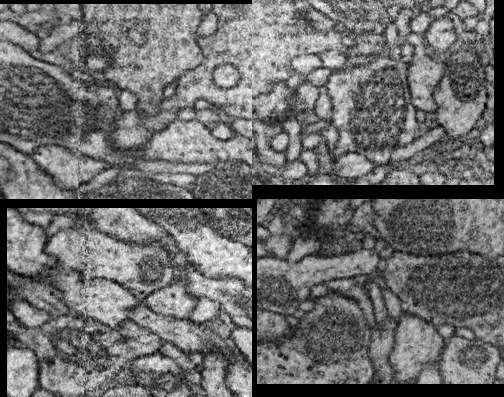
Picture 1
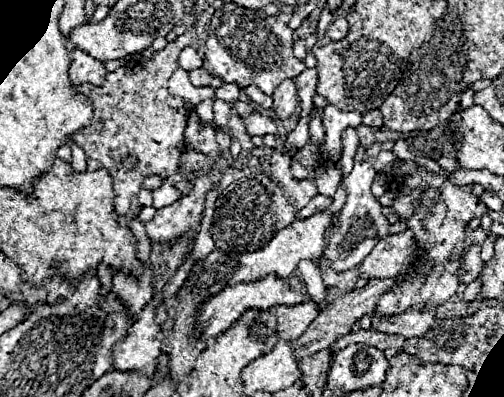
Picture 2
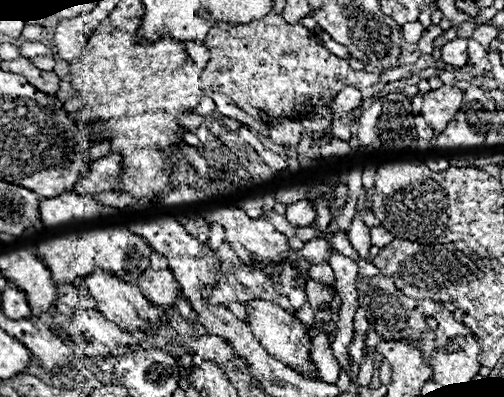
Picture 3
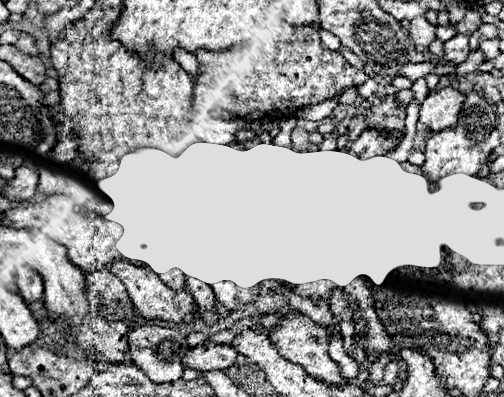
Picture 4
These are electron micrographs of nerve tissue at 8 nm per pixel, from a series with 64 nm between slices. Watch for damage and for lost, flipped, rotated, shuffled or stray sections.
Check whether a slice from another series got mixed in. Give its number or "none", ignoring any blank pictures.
none

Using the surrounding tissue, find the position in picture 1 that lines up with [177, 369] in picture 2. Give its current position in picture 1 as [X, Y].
[72, 222]

